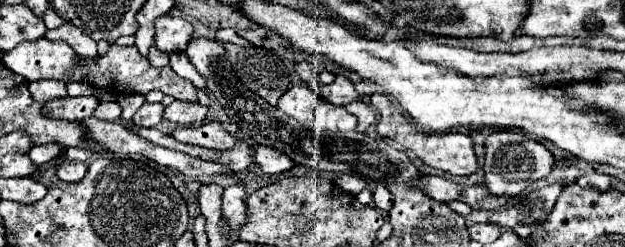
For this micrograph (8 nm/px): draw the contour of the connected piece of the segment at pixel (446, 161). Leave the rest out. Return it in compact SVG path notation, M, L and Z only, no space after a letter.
M447 133L447 139L423 139L417 145L417 157L451 175L471 175L477 169L473 141L461 133Z

